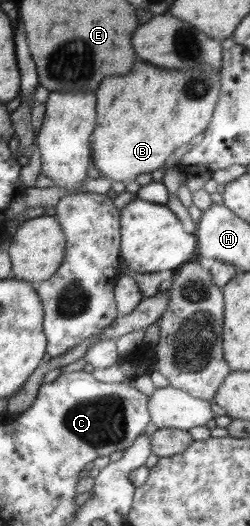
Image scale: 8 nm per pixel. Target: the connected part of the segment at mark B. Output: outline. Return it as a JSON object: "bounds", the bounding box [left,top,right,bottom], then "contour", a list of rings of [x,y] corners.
{"bounds":[92,60,220,183],"contour":[[[138,60],[126,76],[104,78],[94,91],[98,122],[92,131],[92,162],[101,176],[127,183],[140,174],[150,174],[165,166],[172,151],[185,147],[197,134],[205,132],[220,96],[220,69],[211,65],[184,70],[162,70],[148,62]]]}

